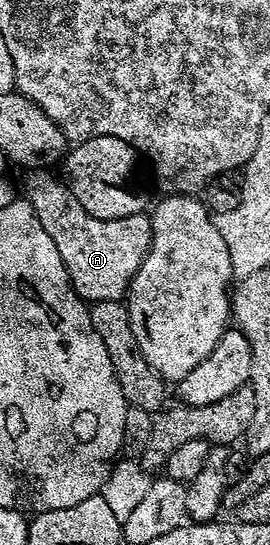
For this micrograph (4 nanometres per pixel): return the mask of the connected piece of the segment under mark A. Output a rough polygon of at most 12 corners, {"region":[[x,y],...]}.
{"region":[[54,170],[25,202],[88,304],[122,300],[151,216],[98,219]]}

